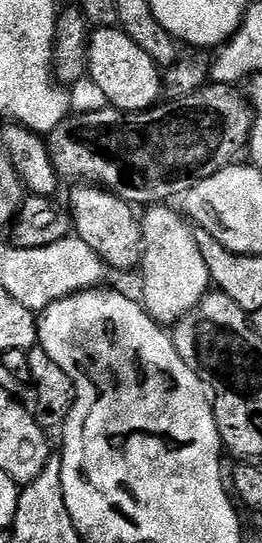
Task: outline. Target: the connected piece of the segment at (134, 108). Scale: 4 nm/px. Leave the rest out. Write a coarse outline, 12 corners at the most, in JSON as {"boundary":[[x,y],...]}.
{"boundary":[[120,27],[89,34],[87,77],[124,113],[162,100],[162,66]]}

